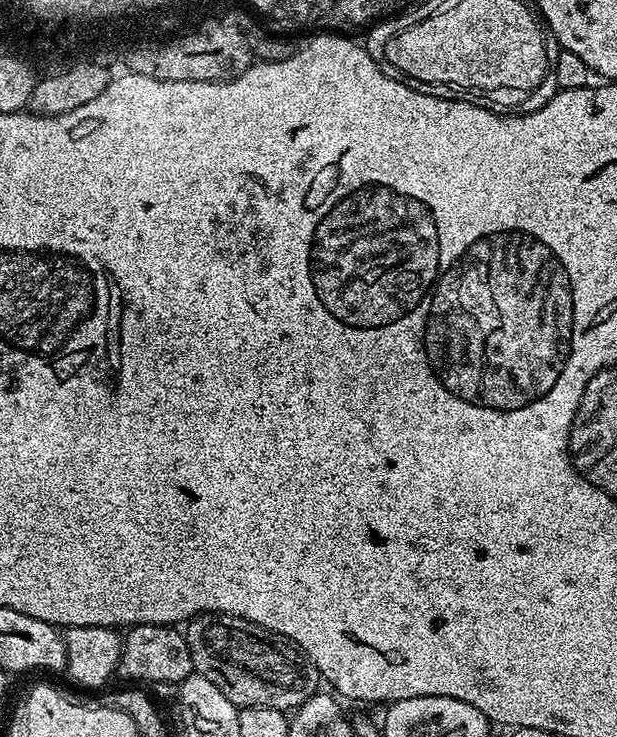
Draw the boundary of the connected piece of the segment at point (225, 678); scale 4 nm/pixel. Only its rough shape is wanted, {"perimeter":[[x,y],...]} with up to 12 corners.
{"perimeter":[[225,612],[187,621],[195,675],[239,709],[321,687],[294,641]]}

